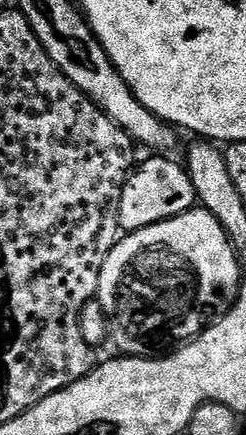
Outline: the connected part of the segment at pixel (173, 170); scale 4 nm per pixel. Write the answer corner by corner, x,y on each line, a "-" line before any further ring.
153,156
150,160
139,163
128,175
128,182
122,188
122,200
118,204
121,231
141,230
150,224
185,214
197,205
194,184
190,184
187,169
168,158
171,157

